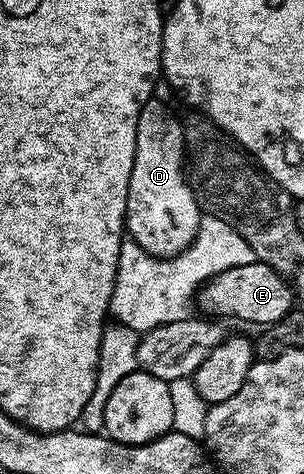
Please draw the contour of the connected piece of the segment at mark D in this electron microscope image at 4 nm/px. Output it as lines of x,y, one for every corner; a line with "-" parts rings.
160,98
146,102
139,110
139,126
135,134
135,166
131,170
131,182
127,190
125,231
128,239
134,240
144,252
152,256
177,256
188,248
195,238
203,219
200,204
193,196
193,189
187,179
187,153
185,150
185,129
182,121

